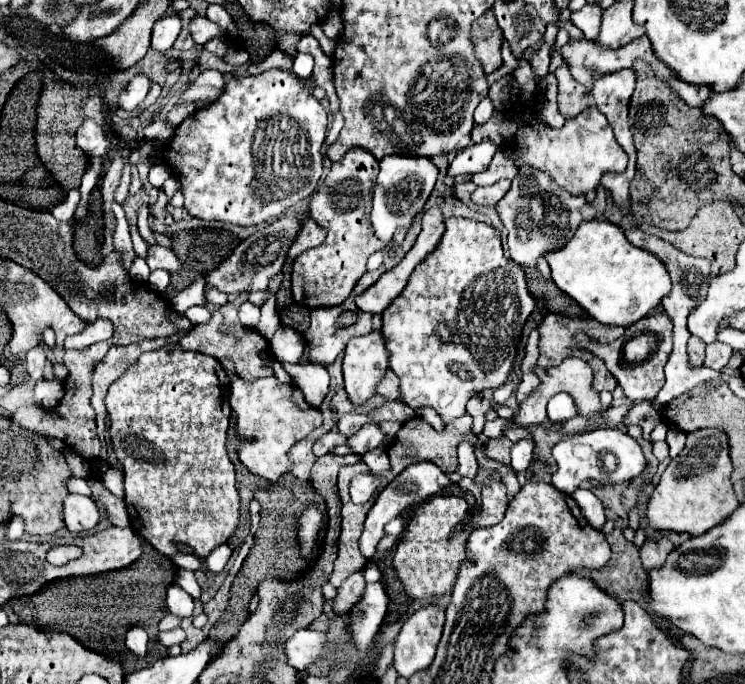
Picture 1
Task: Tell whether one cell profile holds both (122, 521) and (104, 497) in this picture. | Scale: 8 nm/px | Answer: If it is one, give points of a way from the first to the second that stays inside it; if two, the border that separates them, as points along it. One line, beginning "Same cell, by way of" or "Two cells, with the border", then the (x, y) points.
Same cell, by way of (114, 510)

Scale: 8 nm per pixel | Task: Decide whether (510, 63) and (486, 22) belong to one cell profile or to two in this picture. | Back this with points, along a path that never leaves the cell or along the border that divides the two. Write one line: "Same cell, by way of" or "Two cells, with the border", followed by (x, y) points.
Two cells, with the border (487, 75), (492, 74), (495, 70), (499, 69), (503, 64), (501, 52), (503, 38)

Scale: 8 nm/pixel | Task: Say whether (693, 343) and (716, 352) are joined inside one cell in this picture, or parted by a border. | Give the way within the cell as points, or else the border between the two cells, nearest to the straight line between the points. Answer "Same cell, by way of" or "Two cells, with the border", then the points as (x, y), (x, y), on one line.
Two cells, with the border (702, 366), (704, 363), (705, 349), (707, 345)

